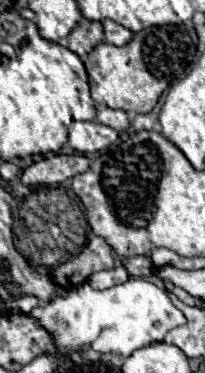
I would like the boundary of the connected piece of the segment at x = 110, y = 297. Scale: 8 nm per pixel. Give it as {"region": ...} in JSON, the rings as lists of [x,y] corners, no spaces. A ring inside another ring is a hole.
{"region":[[[143,277],[129,279],[127,283],[105,291],[95,291],[89,283],[83,283],[73,287],[65,297],[59,297],[45,307],[35,307],[31,315],[55,335],[55,343],[63,355],[73,351],[97,351],[127,357],[135,349],[163,341],[167,331],[187,323],[185,315],[167,297],[167,291]]]}

